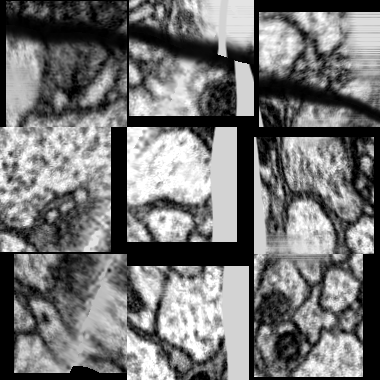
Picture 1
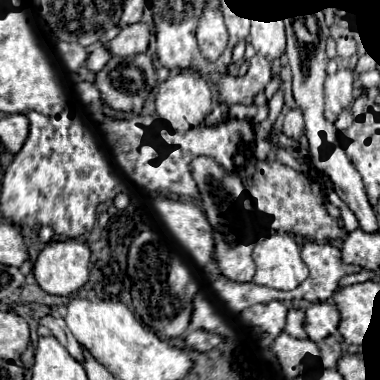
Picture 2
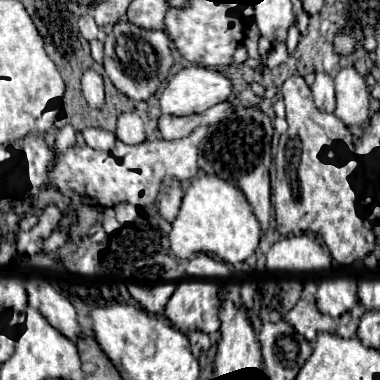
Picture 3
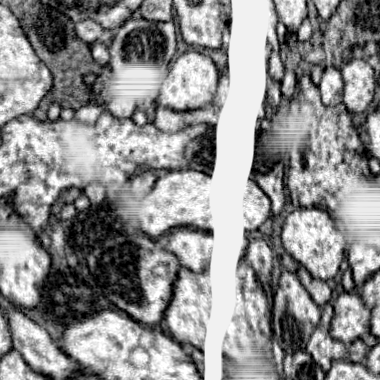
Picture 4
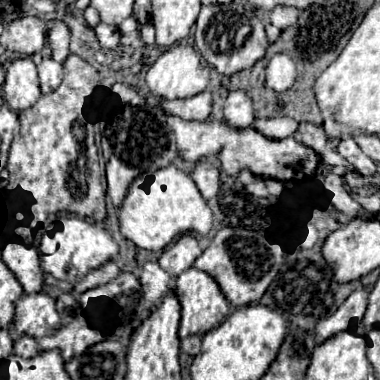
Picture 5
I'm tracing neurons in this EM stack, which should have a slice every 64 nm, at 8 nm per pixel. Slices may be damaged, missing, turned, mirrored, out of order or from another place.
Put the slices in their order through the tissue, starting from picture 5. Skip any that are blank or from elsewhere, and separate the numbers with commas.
5, 3, 4, 1, 2

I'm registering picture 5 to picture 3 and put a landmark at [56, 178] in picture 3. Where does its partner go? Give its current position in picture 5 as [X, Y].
[326, 164]

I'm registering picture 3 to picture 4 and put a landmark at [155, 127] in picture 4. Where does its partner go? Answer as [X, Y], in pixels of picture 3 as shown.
[166, 141]

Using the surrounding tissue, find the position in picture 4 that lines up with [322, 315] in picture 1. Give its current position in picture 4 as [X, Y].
[332, 345]

